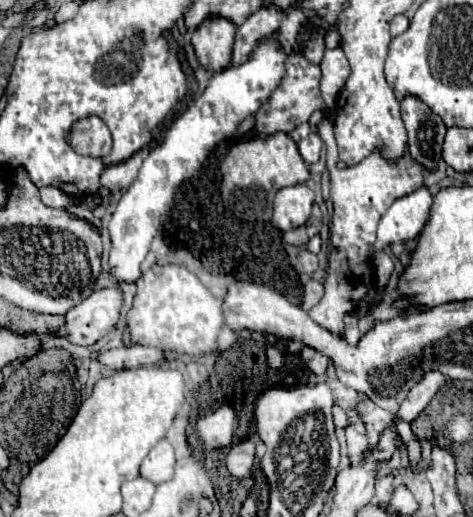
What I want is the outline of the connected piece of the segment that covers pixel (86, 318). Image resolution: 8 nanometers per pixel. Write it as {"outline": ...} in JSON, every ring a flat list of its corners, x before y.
{"outline":[[119,286,95,290,85,302,69,310,65,326,57,332,57,336,67,336,79,346,91,346,117,324,121,306,123,292]]}

